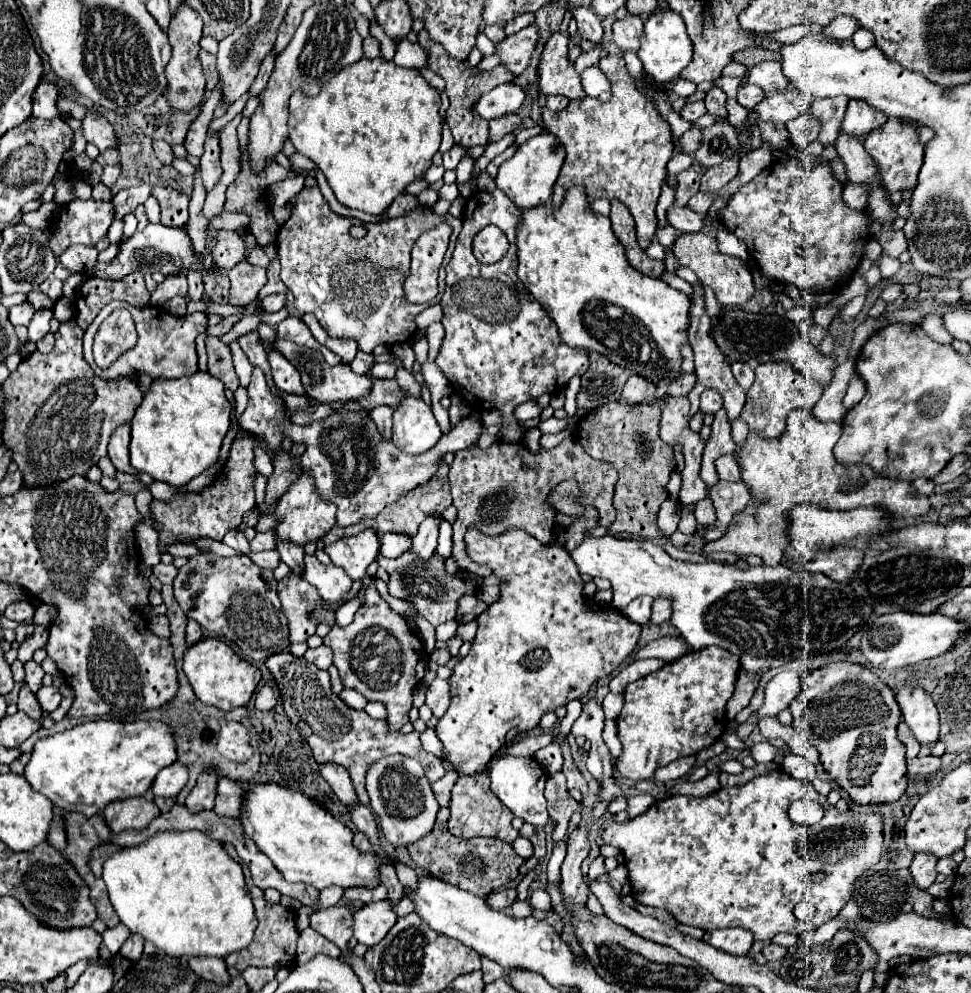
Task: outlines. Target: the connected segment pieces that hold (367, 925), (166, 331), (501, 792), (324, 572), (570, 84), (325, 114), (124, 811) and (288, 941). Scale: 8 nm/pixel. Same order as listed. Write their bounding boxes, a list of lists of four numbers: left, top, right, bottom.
[[354,902,398,948],[84,302,208,380],[490,754,550,826],[304,556,352,606],[538,33,584,100],[288,58,442,216],[104,796,160,834],[226,874,298,970]]

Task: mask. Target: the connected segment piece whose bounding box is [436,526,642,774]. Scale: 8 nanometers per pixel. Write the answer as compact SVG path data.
M470 526L464 540L466 554L476 564L492 568L494 576L500 578L500 600L476 616L476 638L468 656L460 658L452 668L452 676L448 678L450 708L440 718L436 734L444 744L444 760L462 774L476 774L486 770L490 758L506 744L510 730L524 734L536 728L546 712L554 712L570 700L584 698L592 684L610 676L634 652L642 626L630 622L616 608L590 604L582 592L584 580L562 546L540 544L534 536L518 528L492 536Z

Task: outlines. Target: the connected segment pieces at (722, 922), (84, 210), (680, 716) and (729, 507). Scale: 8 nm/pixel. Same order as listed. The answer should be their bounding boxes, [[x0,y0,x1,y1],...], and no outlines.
[[602,770,882,940],[44,198,112,256],[616,646,740,782],[706,482,748,540]]

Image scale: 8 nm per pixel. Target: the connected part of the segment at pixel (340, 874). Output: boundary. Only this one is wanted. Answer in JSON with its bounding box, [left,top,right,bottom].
[240,782,380,890]

